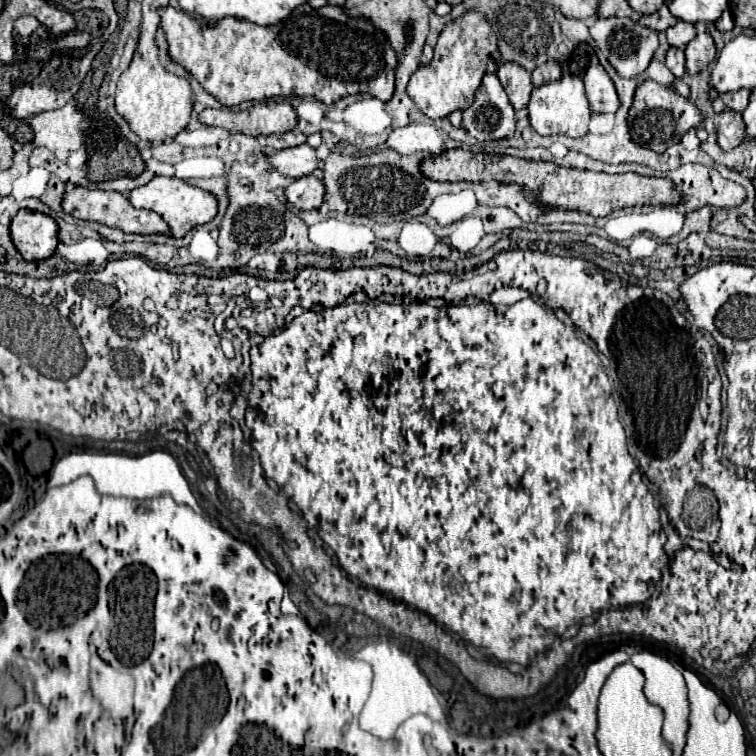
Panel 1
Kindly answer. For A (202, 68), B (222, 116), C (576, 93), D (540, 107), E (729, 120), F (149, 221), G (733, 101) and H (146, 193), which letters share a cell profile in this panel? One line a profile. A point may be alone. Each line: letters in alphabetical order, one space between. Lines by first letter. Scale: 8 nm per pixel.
A
B
C D
E
F
G
H

